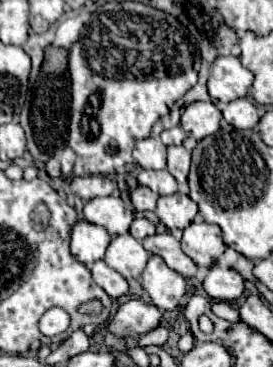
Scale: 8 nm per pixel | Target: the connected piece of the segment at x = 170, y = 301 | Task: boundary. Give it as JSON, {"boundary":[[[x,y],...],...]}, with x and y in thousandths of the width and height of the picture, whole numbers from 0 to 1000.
{"boundary":[[[553,698],[524,736],[524,785],[553,807],[553,823],[590,845],[634,845],[685,796],[685,768],[663,747],[626,736],[582,698]]]}

